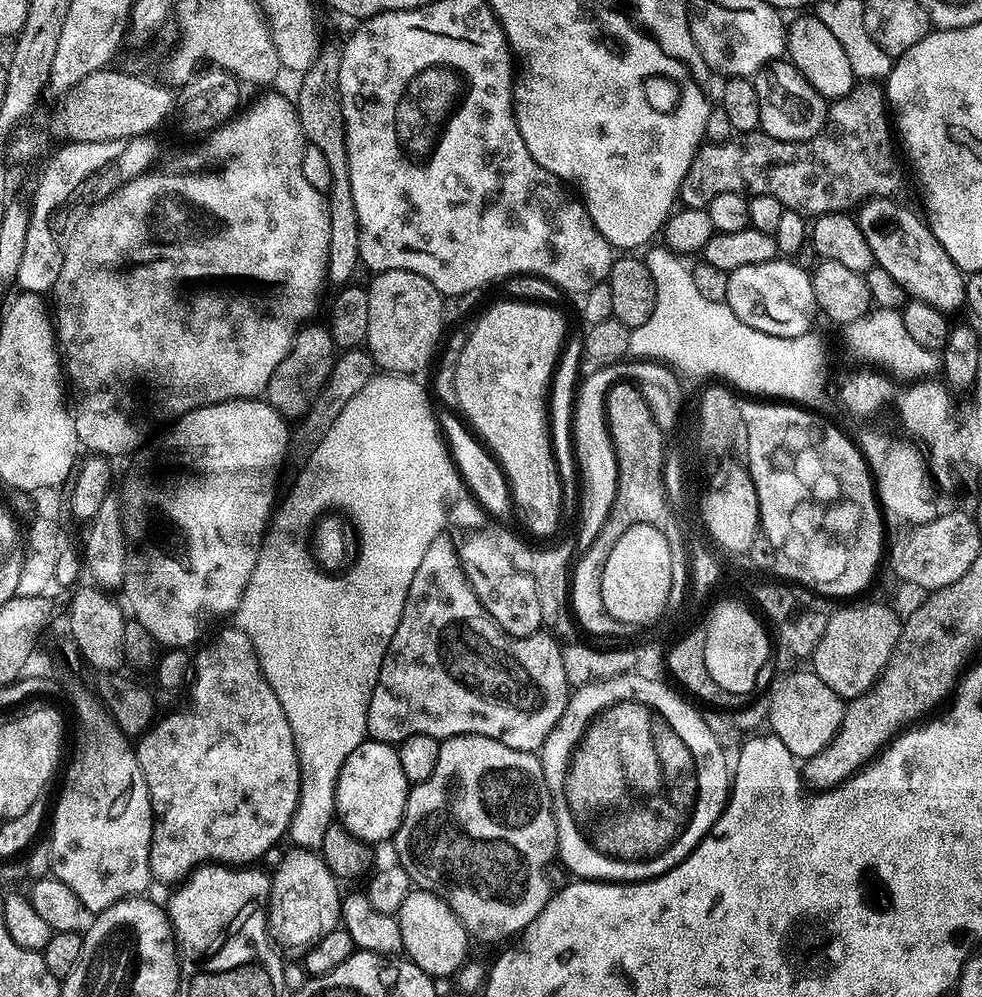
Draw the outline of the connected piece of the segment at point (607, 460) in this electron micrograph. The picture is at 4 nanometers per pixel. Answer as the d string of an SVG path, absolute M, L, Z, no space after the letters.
M615 364L612 366L612 372L605 370L598 372L600 376L583 377L584 385L575 397L580 403L580 450L574 454L574 460L584 460L584 472L578 476L578 480L588 480L588 496L578 496L578 512L584 515L584 549L590 546L590 542L594 542L592 532L602 530L602 522L606 522L616 497L618 466L616 451L612 448L612 437L608 434L608 421L604 410L604 402L608 395L604 380L612 380L616 372L628 372L628 368Z

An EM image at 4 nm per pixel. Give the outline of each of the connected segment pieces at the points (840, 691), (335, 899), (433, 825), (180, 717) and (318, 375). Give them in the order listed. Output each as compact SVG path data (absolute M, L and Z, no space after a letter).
M858 602L828 616L826 630L810 657L811 671L845 702L872 688L880 671L888 665L902 631L901 617L889 605L888 609L884 604L854 603Z
M291 847L272 874L268 901L268 932L279 947L306 948L341 923L340 882L313 849Z
M485 736L447 737L438 750L438 762L434 766L434 774L430 774L430 778L426 778L426 782L411 785L408 801L404 807L404 817L394 837L395 844L395 859L406 870L413 885L425 892L433 892L438 898L445 900L450 906L450 910L454 910L454 914L462 922L469 937L476 939L477 936L480 940L504 940L507 936L514 935L515 932L516 935L523 933L524 929L534 922L534 918L538 918L540 911L548 904L550 891L548 892L548 880L544 877L544 867L551 860L555 861L558 856L552 799L548 793L539 755L514 750L494 738Z
M229 626L229 628L222 629L200 653L195 653L194 679L191 681L191 688L193 704L189 712L172 712L169 716L161 715L152 727L141 735L144 737L140 741L137 739L134 744L138 766L142 766L142 774L146 778L146 786L152 803L152 837L150 838L152 879L156 882L161 880L164 884L172 884L171 886L179 885L187 880L188 875L202 864L252 866L260 862L256 860L262 859L280 839L285 839L300 797L300 767L290 722L286 722L282 702L278 702L278 694L270 690L260 669L254 646L241 628Z
M309 322L297 332L294 342L290 346L290 354L278 362L278 370L270 374L266 399L278 414L289 421L296 422L305 416L314 398L322 390L326 378L330 378L330 370L334 366L338 355L336 344L331 338L329 329L322 323Z

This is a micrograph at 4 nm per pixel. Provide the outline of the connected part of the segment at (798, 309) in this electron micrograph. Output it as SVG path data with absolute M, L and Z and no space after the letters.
M788 258L758 262L758 266L738 266L738 270L728 273L726 294L726 303L738 319L771 336L794 338L806 334L813 327L812 315L818 312L809 269L799 268Z

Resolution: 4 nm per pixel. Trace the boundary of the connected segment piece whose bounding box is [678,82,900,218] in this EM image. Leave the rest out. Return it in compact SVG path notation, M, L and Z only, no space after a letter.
M856 82L844 96L837 96L829 103L828 121L812 140L775 140L757 130L733 135L725 144L705 143L696 151L694 162L680 187L678 200L685 208L707 208L710 201L718 198L718 194L743 192L749 197L770 194L770 198L778 198L787 211L798 212L805 218L848 212L865 200L897 195L895 192L900 188L900 160L896 157L895 147L885 89L876 82Z

